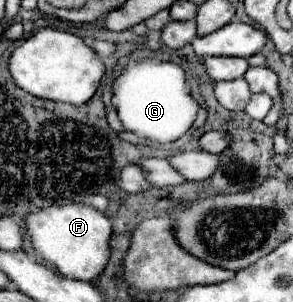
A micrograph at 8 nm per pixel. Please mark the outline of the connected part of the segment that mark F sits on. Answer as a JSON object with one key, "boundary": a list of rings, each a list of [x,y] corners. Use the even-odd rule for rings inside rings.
{"boundary":[[[76,202],[64,206],[48,206],[28,214],[24,224],[34,250],[38,250],[44,260],[52,262],[60,274],[88,282],[104,270],[110,256],[108,240],[112,234],[112,224],[96,208]]]}

